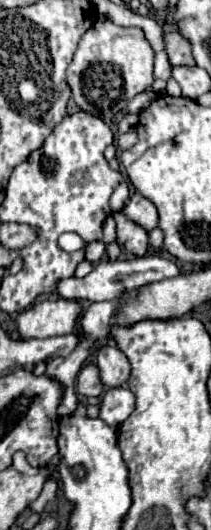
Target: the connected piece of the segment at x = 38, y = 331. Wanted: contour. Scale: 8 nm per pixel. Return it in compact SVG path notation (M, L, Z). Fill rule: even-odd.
M47 298L35 302L29 310L19 314L17 328L21 338L49 338L71 334L83 314L83 306L77 300Z

